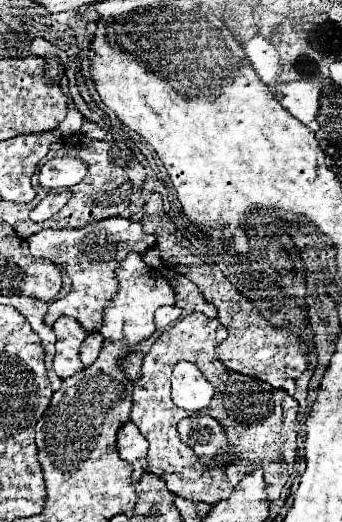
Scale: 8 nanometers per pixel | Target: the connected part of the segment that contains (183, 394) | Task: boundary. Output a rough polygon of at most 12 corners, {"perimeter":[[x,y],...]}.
{"perimeter":[[178,362],[171,398],[188,412],[204,410],[214,386],[192,362]]}

